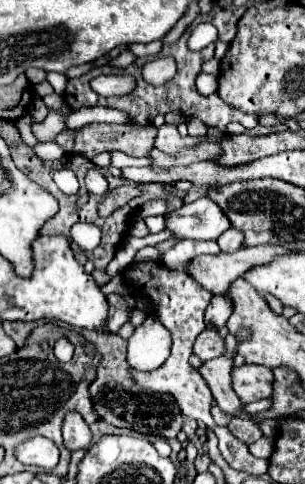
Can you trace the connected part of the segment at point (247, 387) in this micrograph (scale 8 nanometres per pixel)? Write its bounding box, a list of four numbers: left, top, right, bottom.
[232,364,272,402]

